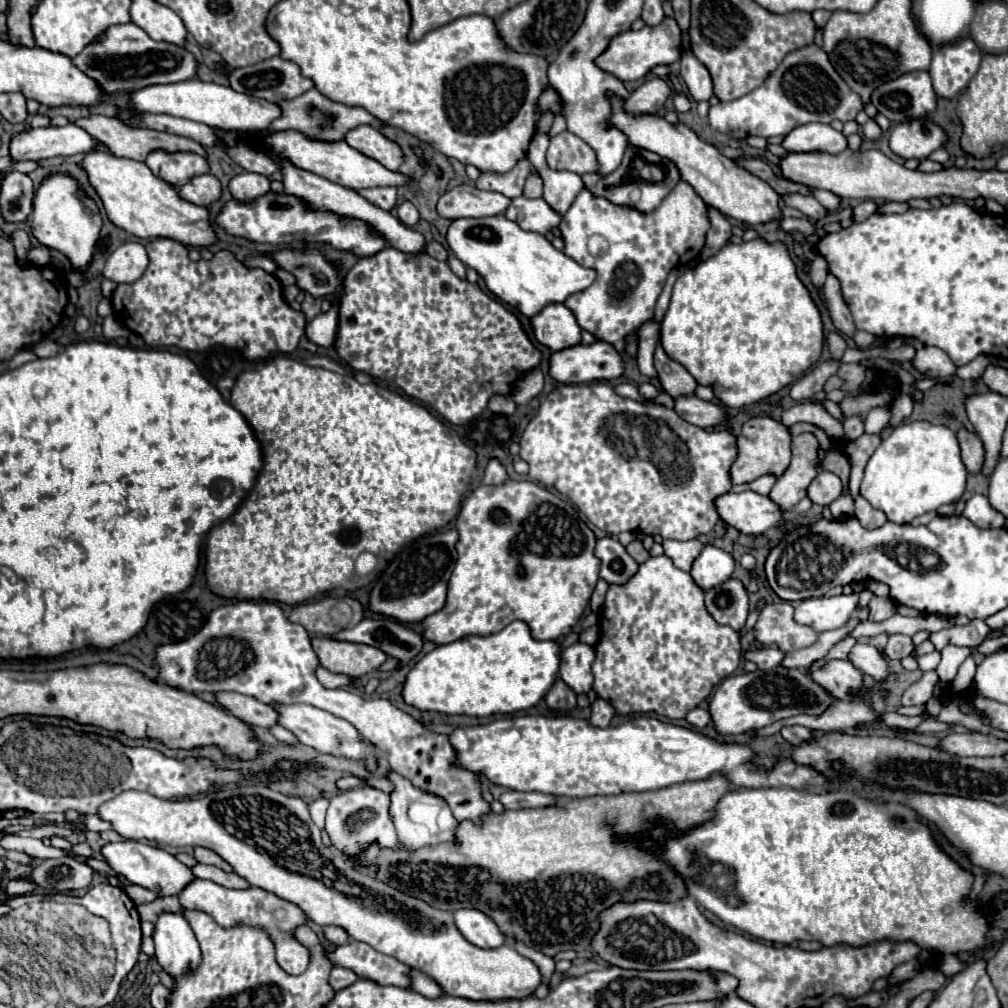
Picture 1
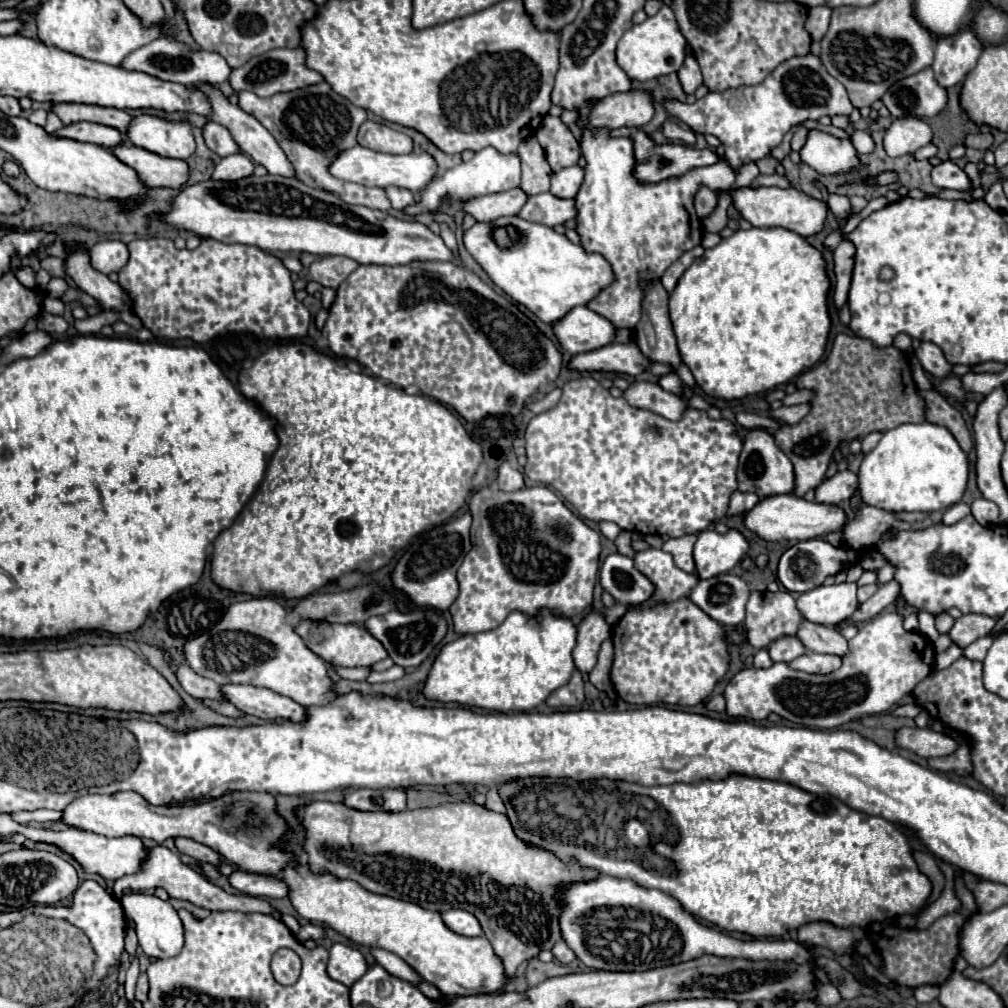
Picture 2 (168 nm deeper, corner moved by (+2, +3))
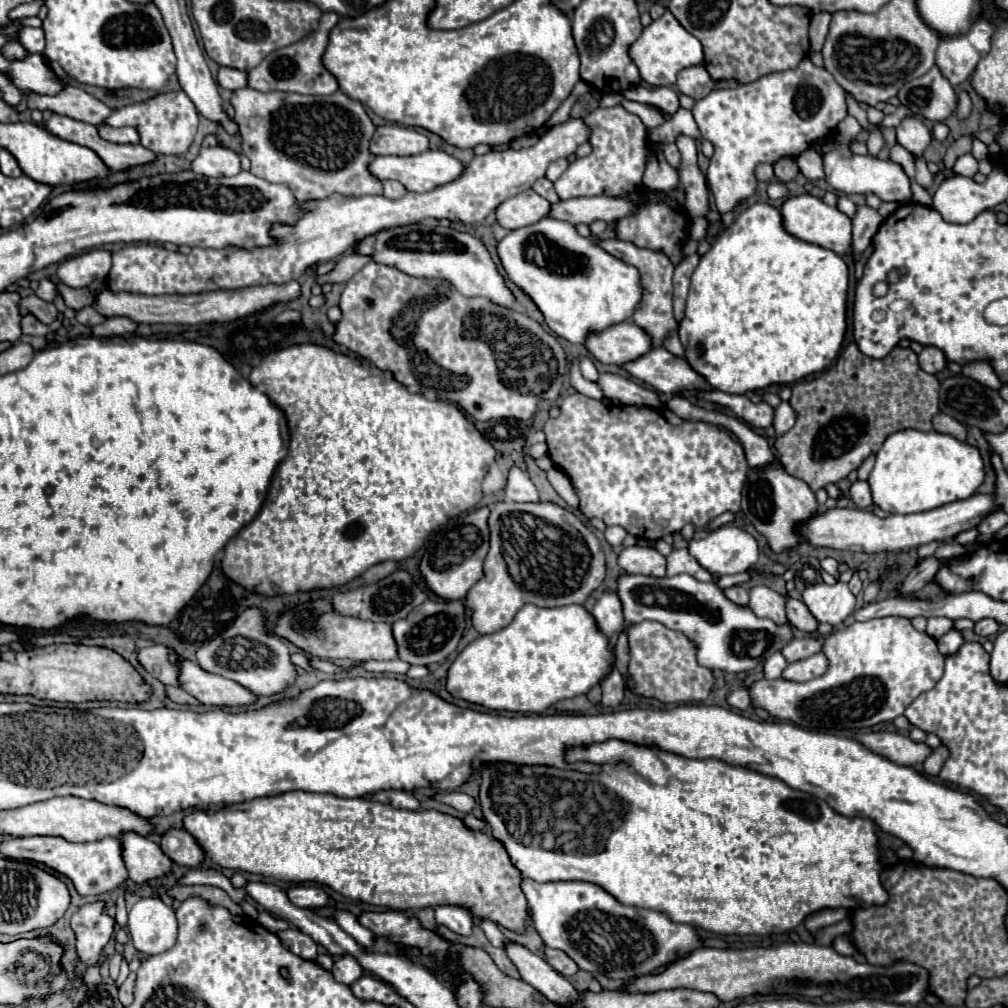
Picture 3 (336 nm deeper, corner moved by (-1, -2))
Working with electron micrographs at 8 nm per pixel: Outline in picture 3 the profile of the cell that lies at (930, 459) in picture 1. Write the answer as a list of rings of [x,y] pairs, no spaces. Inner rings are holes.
[[[901,429],[889,435],[883,447],[877,451],[875,467],[867,479],[873,495],[873,503],[887,513],[921,513],[937,509],[945,503],[967,499],[975,493],[975,489],[983,483],[983,461],[975,447],[957,441],[955,437],[937,433],[937,431],[917,431],[917,429]]]

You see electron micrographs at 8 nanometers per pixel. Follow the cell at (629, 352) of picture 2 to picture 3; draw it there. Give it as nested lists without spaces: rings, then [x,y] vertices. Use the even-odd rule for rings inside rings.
[[[655,347],[649,353],[621,365],[635,379],[651,385],[659,393],[677,395],[681,391],[709,389],[705,379],[697,375],[685,359],[671,355],[665,347]]]

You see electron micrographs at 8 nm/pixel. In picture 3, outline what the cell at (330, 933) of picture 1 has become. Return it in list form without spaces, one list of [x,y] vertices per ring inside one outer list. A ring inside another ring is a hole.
[[[299,929],[279,931],[277,935],[281,937],[281,943],[283,943],[289,951],[293,951],[295,955],[299,955],[299,957],[303,957],[303,959],[309,959],[309,961],[313,961],[313,959],[317,957],[317,947],[319,947],[319,945],[317,945],[309,935],[301,933]]]

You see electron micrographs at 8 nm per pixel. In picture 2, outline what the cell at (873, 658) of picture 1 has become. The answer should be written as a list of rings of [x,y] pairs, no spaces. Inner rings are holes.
[[[802,618],[802,624],[800,624],[796,636],[802,640],[806,650],[838,654],[838,656],[846,654],[846,640],[832,626],[814,624],[814,622],[808,622],[806,618]]]

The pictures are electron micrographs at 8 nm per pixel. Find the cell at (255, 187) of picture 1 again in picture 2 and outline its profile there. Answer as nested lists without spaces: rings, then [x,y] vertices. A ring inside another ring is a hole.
[[[230,154],[224,156],[212,172],[214,180],[240,180],[244,176],[250,176],[254,170],[254,164],[244,154]]]

